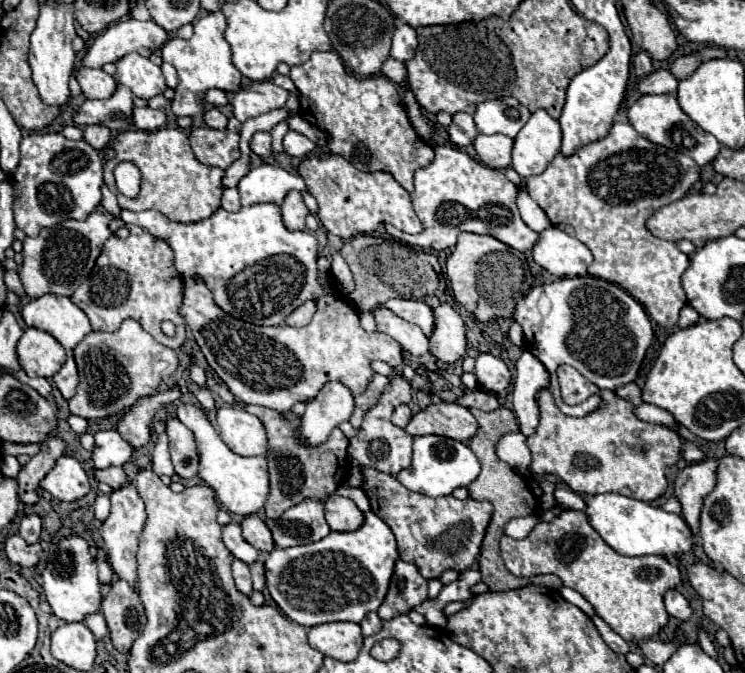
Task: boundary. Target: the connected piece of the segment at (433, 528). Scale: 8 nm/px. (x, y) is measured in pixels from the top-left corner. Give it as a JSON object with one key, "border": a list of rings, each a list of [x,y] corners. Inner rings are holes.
{"border":[[[362,466],[362,476],[362,490],[370,498],[372,510],[392,528],[400,558],[418,566],[426,580],[438,578],[446,570],[464,572],[476,562],[480,556],[480,544],[494,514],[490,502],[478,502],[472,498],[458,500],[454,496],[428,498],[404,488],[396,476],[370,466]]]}

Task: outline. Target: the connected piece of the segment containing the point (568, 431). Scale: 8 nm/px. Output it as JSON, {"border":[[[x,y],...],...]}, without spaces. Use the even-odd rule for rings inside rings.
{"border":[[[548,388],[538,392],[540,424],[528,438],[528,448],[532,452],[530,472],[536,476],[556,474],[578,494],[596,496],[618,492],[642,502],[660,498],[668,488],[666,468],[676,464],[680,458],[680,436],[666,426],[654,426],[640,420],[634,412],[634,404],[622,400],[616,392],[598,392],[602,400],[606,400],[604,408],[584,418],[562,414],[554,404],[552,392]]]}

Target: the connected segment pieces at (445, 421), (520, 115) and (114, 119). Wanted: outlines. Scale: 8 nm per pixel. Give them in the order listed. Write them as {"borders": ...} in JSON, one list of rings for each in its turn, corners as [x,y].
{"borders":[[[[434,402],[420,410],[404,430],[410,436],[438,434],[460,442],[470,442],[470,438],[474,438],[478,432],[478,422],[466,406],[456,402]]],[[[500,98],[478,104],[474,112],[474,122],[482,134],[506,134],[514,138],[522,126],[528,122],[530,110],[522,106],[516,98]]],[[[118,84],[116,92],[106,100],[84,100],[84,104],[74,114],[76,126],[88,126],[88,124],[102,124],[116,132],[126,132],[132,124],[132,104],[134,94]]]]}

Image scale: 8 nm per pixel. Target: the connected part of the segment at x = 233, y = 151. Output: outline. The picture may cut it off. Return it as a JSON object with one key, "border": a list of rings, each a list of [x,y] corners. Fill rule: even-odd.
{"border":[[[192,128],[190,144],[194,156],[206,164],[226,170],[232,162],[240,158],[240,136],[228,130],[214,128]]]}

